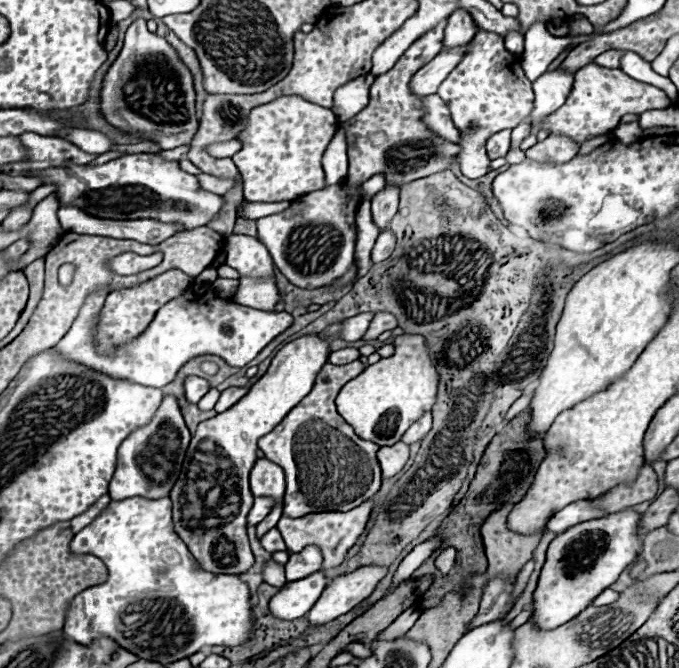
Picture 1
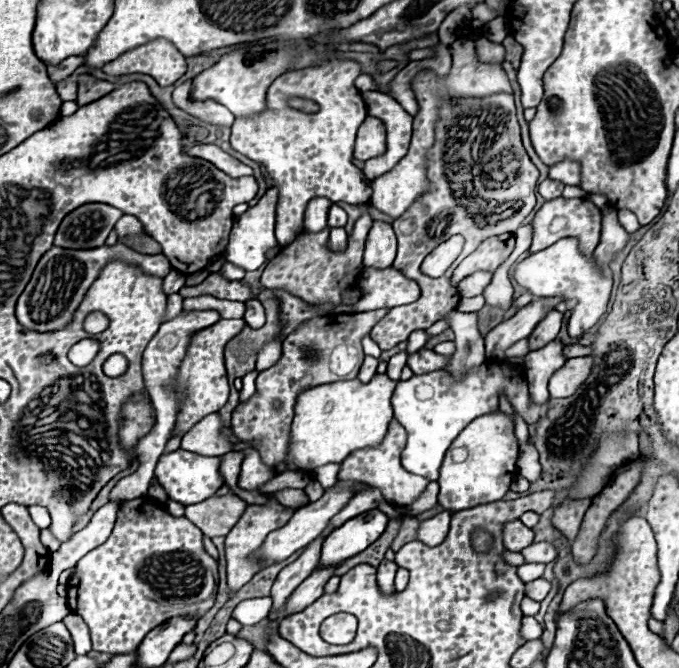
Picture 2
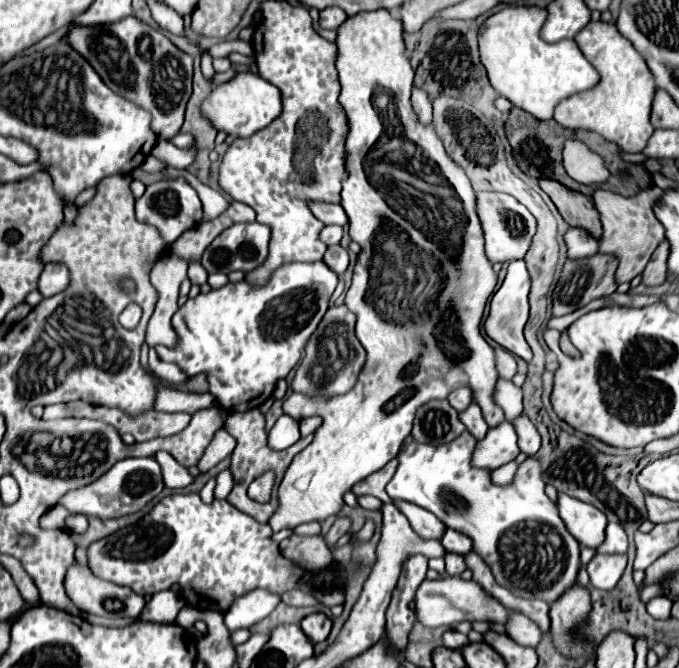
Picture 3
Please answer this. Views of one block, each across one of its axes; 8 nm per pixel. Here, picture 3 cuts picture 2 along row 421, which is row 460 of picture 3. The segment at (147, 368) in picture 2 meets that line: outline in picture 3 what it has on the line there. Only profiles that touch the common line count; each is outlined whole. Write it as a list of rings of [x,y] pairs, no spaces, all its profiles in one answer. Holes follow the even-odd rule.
[[[158,452],[156,462],[162,468],[162,476],[164,476],[164,484],[168,488],[186,488],[192,484],[192,476],[188,472],[188,468],[184,468],[182,464],[178,464],[168,452]]]

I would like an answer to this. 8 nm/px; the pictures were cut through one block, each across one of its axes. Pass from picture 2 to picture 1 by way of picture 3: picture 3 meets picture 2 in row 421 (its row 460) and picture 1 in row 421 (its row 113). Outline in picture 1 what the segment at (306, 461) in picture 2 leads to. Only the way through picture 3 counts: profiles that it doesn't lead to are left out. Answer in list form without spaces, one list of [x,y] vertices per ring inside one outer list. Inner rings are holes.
[[[396,336],[394,348],[394,356],[366,366],[366,370],[358,378],[342,386],[336,398],[338,414],[354,428],[354,432],[362,440],[370,440],[378,446],[396,444],[408,430],[408,426],[432,408],[438,388],[438,372],[428,358],[422,336]]]

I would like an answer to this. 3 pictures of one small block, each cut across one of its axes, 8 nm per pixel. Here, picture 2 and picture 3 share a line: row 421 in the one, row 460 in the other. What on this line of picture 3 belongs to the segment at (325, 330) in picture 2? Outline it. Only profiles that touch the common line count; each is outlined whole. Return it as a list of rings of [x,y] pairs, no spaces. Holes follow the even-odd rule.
[[[252,408],[252,410],[246,410],[246,412],[230,412],[228,414],[228,418],[226,418],[226,430],[236,438],[236,448],[234,448],[234,452],[232,452],[232,464],[230,464],[230,470],[232,470],[232,474],[234,474],[234,480],[236,480],[236,484],[234,484],[234,488],[232,488],[232,492],[230,492],[230,496],[228,496],[228,500],[230,500],[230,504],[234,504],[238,510],[242,510],[242,512],[246,512],[246,514],[250,514],[250,516],[254,516],[258,522],[268,522],[268,518],[276,512],[276,508],[278,508],[278,496],[272,496],[272,500],[270,502],[266,502],[266,504],[258,504],[258,502],[252,502],[250,498],[248,498],[248,486],[250,486],[250,482],[254,480],[254,478],[258,478],[262,472],[266,472],[266,470],[270,470],[270,468],[274,468],[274,472],[276,472],[276,482],[280,484],[282,482],[282,478],[284,478],[284,472],[288,470],[288,466],[290,466],[290,462],[292,462],[292,458],[300,452],[300,450],[304,450],[310,442],[312,442],[312,438],[314,436],[304,436],[304,438],[300,438],[294,446],[290,446],[290,448],[286,448],[286,450],[272,450],[272,448],[268,448],[268,438],[266,438],[266,420],[264,420],[264,414],[258,410],[258,408]]]

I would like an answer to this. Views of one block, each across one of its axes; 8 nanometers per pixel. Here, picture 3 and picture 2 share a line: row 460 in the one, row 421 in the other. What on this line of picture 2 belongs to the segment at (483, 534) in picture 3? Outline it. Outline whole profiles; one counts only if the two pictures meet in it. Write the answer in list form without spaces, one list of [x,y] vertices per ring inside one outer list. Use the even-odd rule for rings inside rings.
[[[488,358],[478,368],[468,370],[460,380],[454,380],[454,376],[444,370],[412,376],[410,380],[400,380],[392,394],[392,406],[394,406],[394,418],[406,430],[406,446],[402,448],[400,456],[402,466],[412,474],[428,478],[430,482],[438,480],[444,454],[450,448],[452,440],[474,418],[496,412],[498,396],[506,396],[514,412],[526,424],[536,424],[548,412],[548,402],[534,404],[530,400],[524,368],[508,364],[506,360]]]

